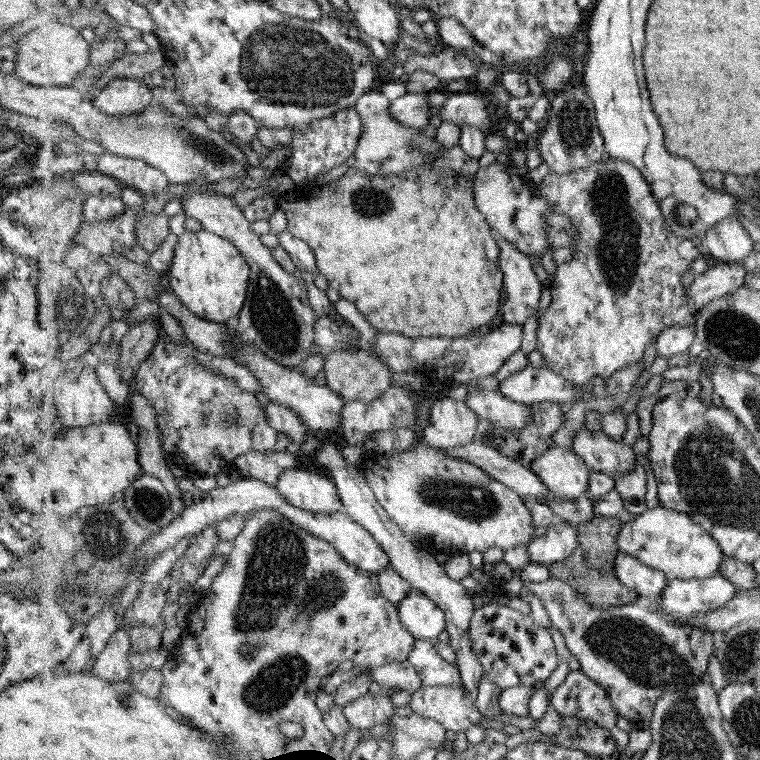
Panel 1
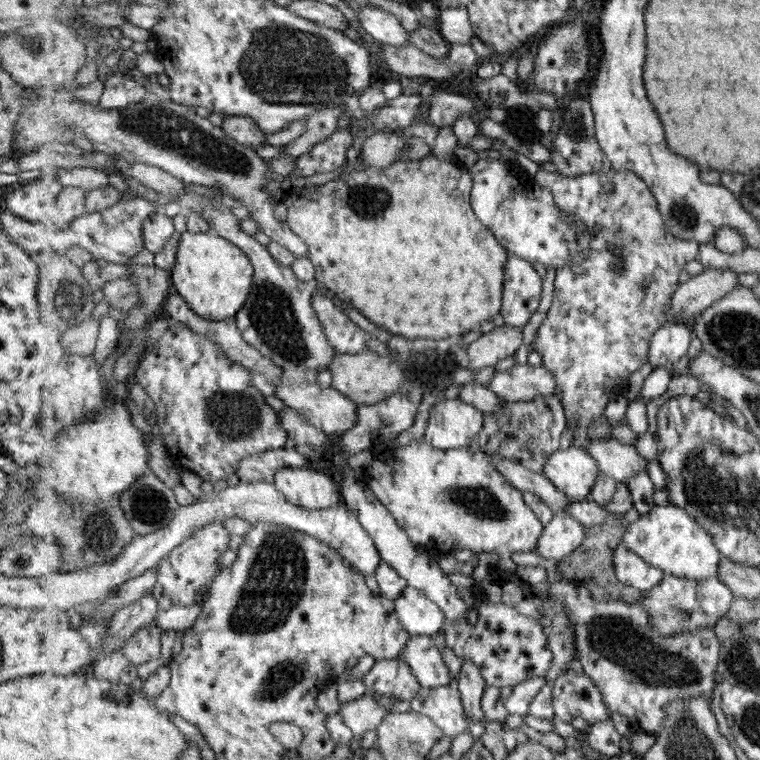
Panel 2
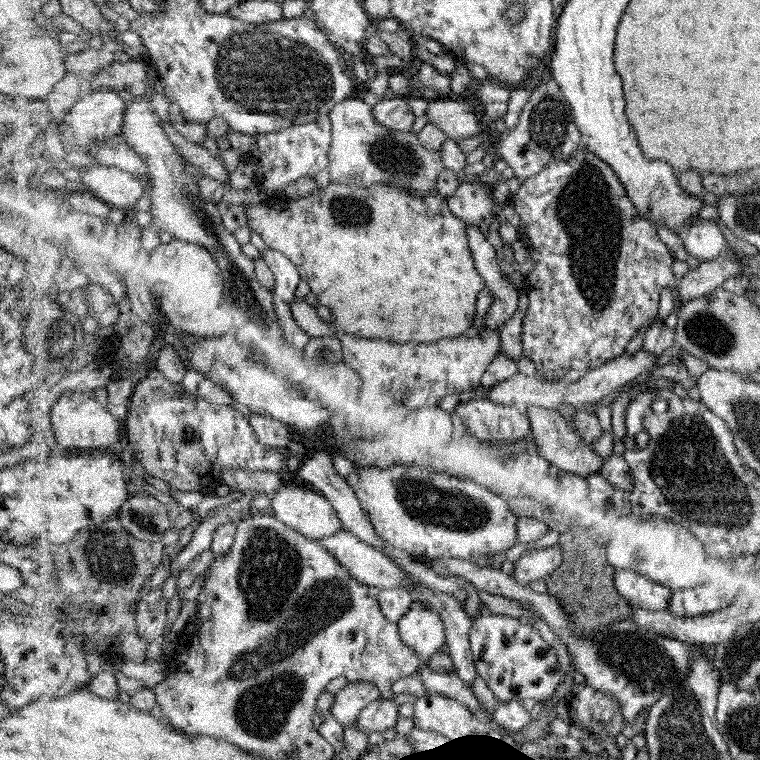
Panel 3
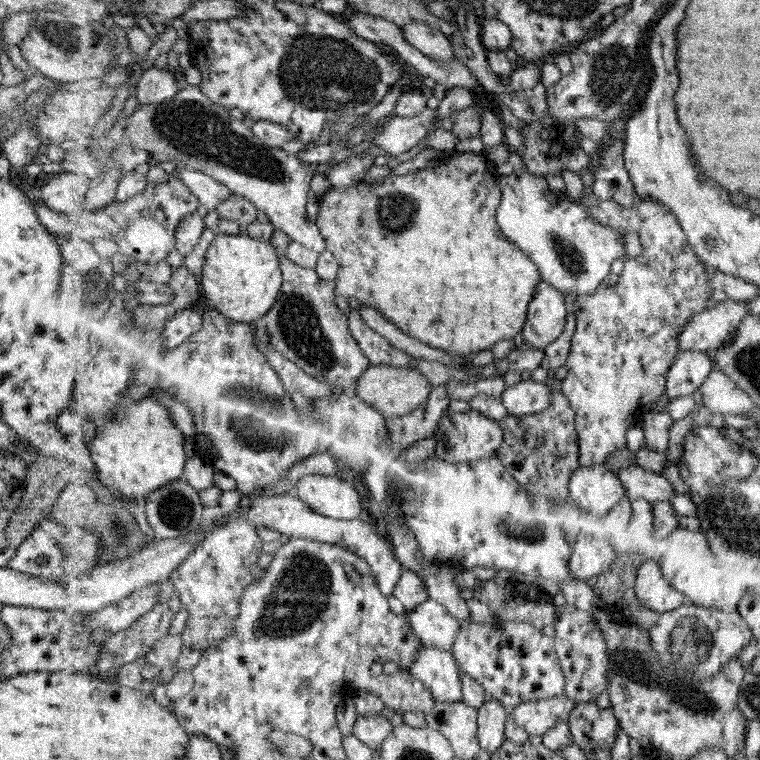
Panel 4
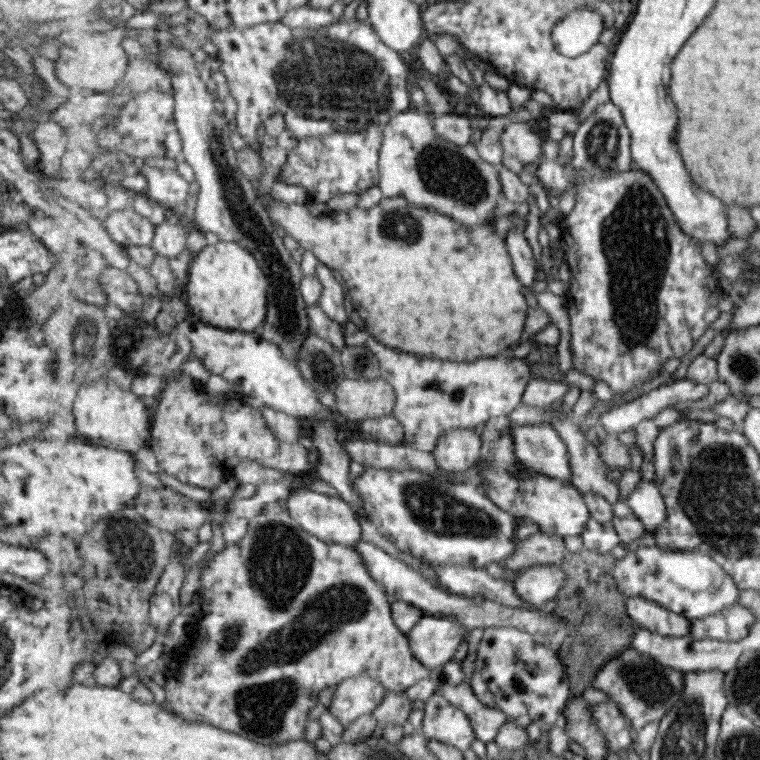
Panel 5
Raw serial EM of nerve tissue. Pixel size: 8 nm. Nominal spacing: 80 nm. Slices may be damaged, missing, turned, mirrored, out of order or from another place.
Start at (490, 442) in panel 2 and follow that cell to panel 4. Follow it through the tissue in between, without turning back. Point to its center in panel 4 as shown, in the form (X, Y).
(542, 451)

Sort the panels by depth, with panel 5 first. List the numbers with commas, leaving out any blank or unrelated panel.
5, 3, 1, 2, 4

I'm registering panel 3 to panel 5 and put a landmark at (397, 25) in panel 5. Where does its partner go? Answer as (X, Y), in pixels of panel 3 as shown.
(337, 12)

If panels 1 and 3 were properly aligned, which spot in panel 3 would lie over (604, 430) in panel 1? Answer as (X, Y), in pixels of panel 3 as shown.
(584, 433)

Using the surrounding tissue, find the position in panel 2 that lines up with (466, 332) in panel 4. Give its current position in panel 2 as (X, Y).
(443, 318)

